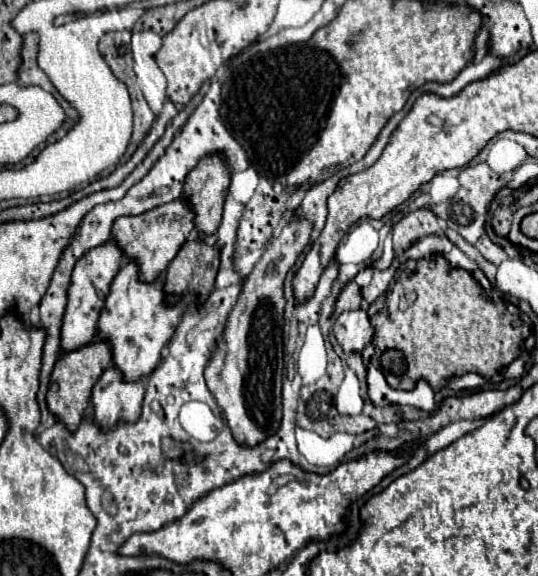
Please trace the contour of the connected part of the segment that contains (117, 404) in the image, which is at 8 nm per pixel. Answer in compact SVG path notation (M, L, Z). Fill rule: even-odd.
M117 366L107 368L97 384L93 386L93 418L103 428L113 426L117 420L135 422L141 414L141 404L145 396L145 382L129 382L123 378Z

